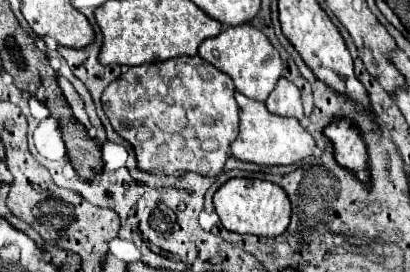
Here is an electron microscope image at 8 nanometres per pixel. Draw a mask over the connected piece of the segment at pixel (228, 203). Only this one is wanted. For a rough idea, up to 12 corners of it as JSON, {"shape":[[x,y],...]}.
{"shape":[[230,179],[214,193],[228,231],[278,237],[290,223],[282,187]]}

